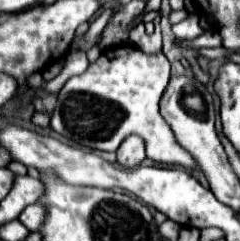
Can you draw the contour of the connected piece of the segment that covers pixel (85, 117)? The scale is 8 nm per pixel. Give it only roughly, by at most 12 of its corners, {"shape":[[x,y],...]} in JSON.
{"shape":[[105,49],[57,95],[51,129],[201,171],[159,113],[163,53]]}

